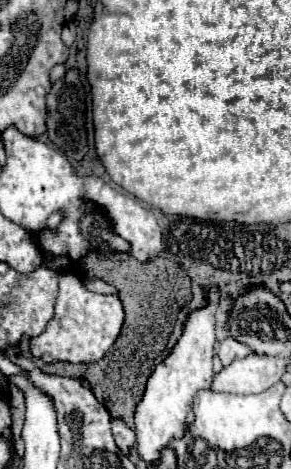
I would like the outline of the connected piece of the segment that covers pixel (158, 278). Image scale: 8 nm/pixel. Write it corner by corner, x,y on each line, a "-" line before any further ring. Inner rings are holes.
90,252
80,260
78,274
82,278
94,276
112,284
118,290
118,298
124,306
124,324
120,336
116,338
114,346
106,352
106,356
92,364
72,364
72,362
56,362
44,364
40,362
38,368
44,372
52,372
58,376
84,376
90,384
94,396
110,410
112,416
122,418
130,428
134,426
134,410
142,400
146,380
152,372
156,356
166,348
168,334
176,322
178,310
190,300
190,280
184,270
174,264
172,260
156,256
146,264
134,260
132,256
98,256
-
66,368
66,370
64,370

